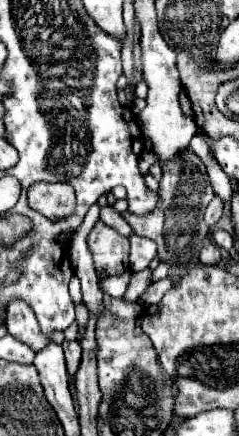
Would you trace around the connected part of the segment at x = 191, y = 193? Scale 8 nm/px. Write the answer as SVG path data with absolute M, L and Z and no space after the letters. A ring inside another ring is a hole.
M192 150L182 152L174 162L162 164L162 170L164 170L164 176L158 188L158 206L144 216L122 214L122 218L132 226L132 230L138 236L150 238L156 242L160 262L168 262L174 266L188 266L192 258L198 254L198 248L202 246L202 242L210 234L210 228L202 218L202 210L214 198L214 190L210 186L204 164Z

